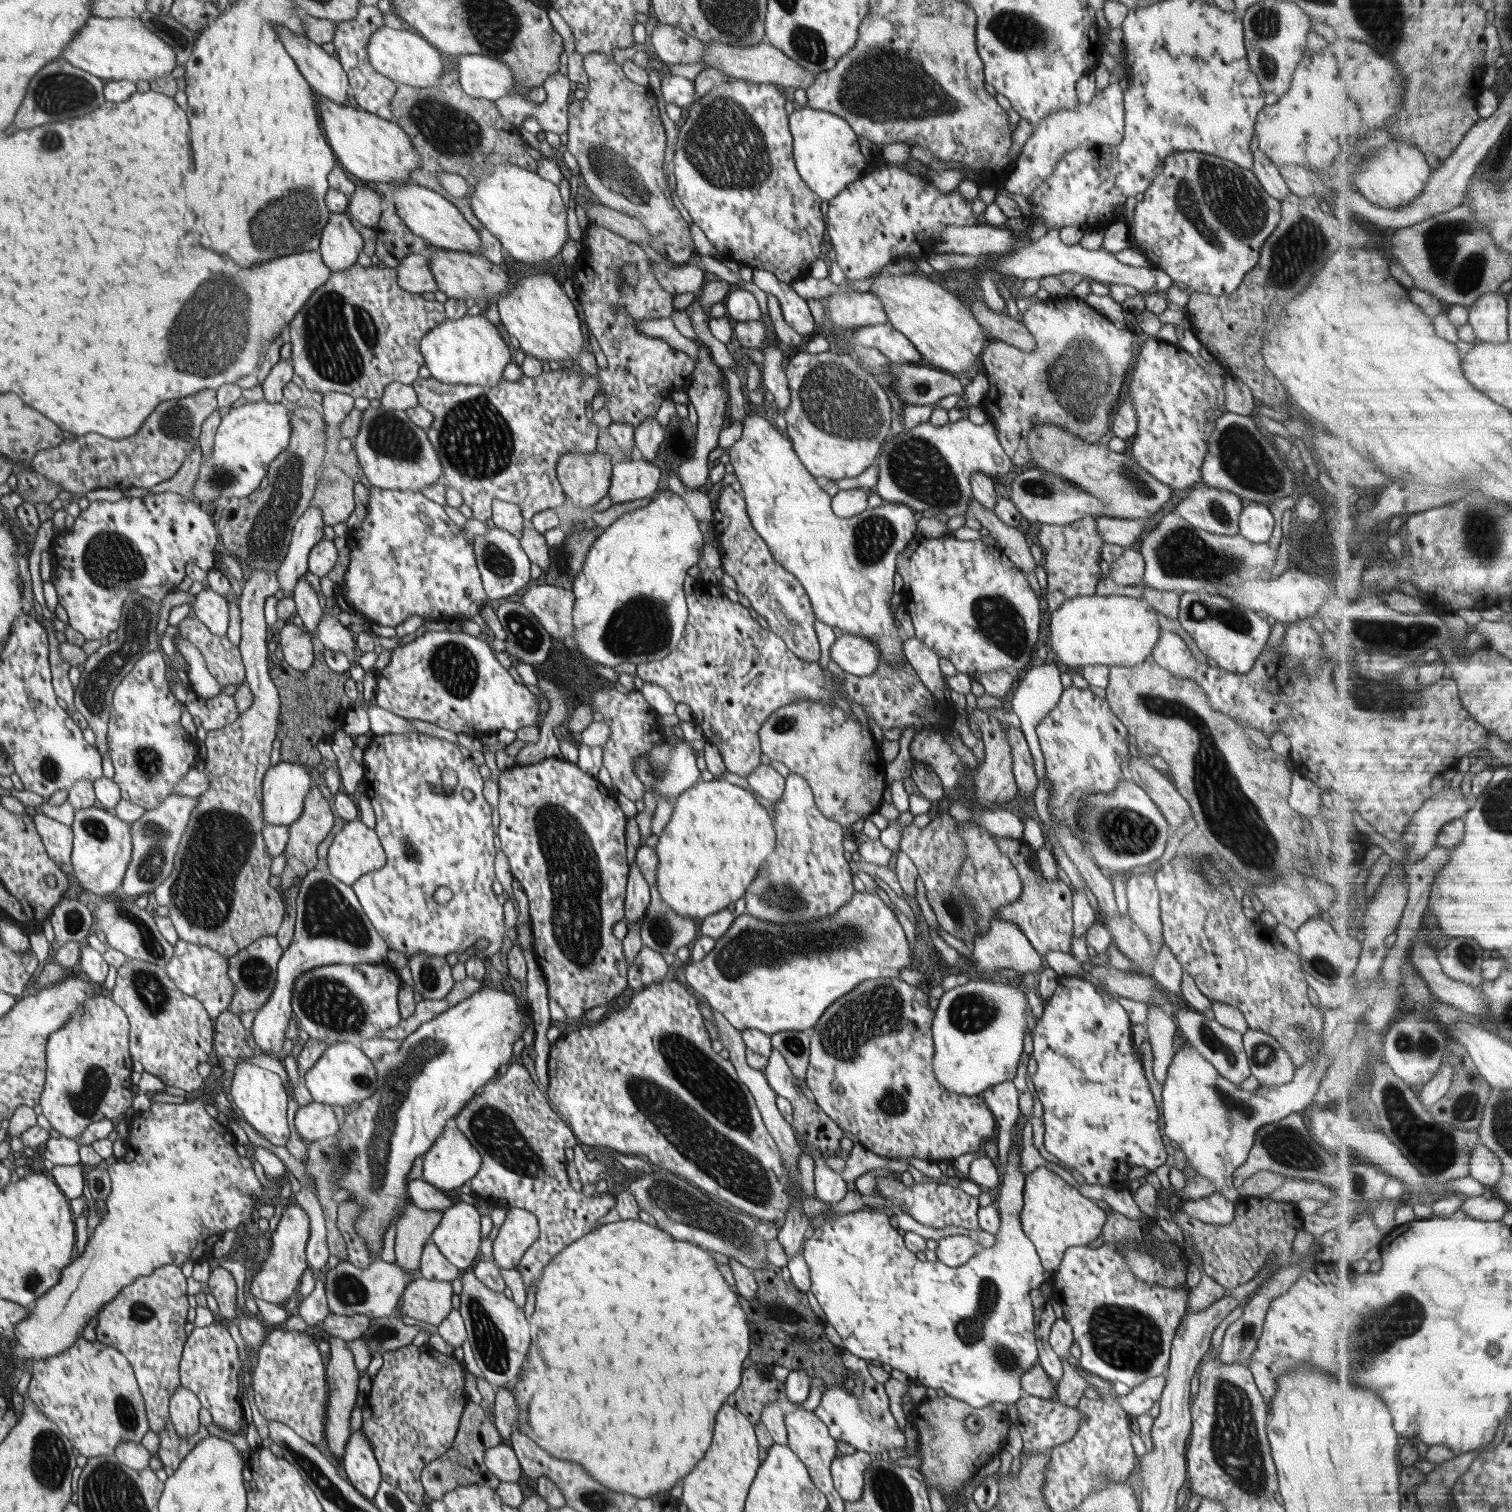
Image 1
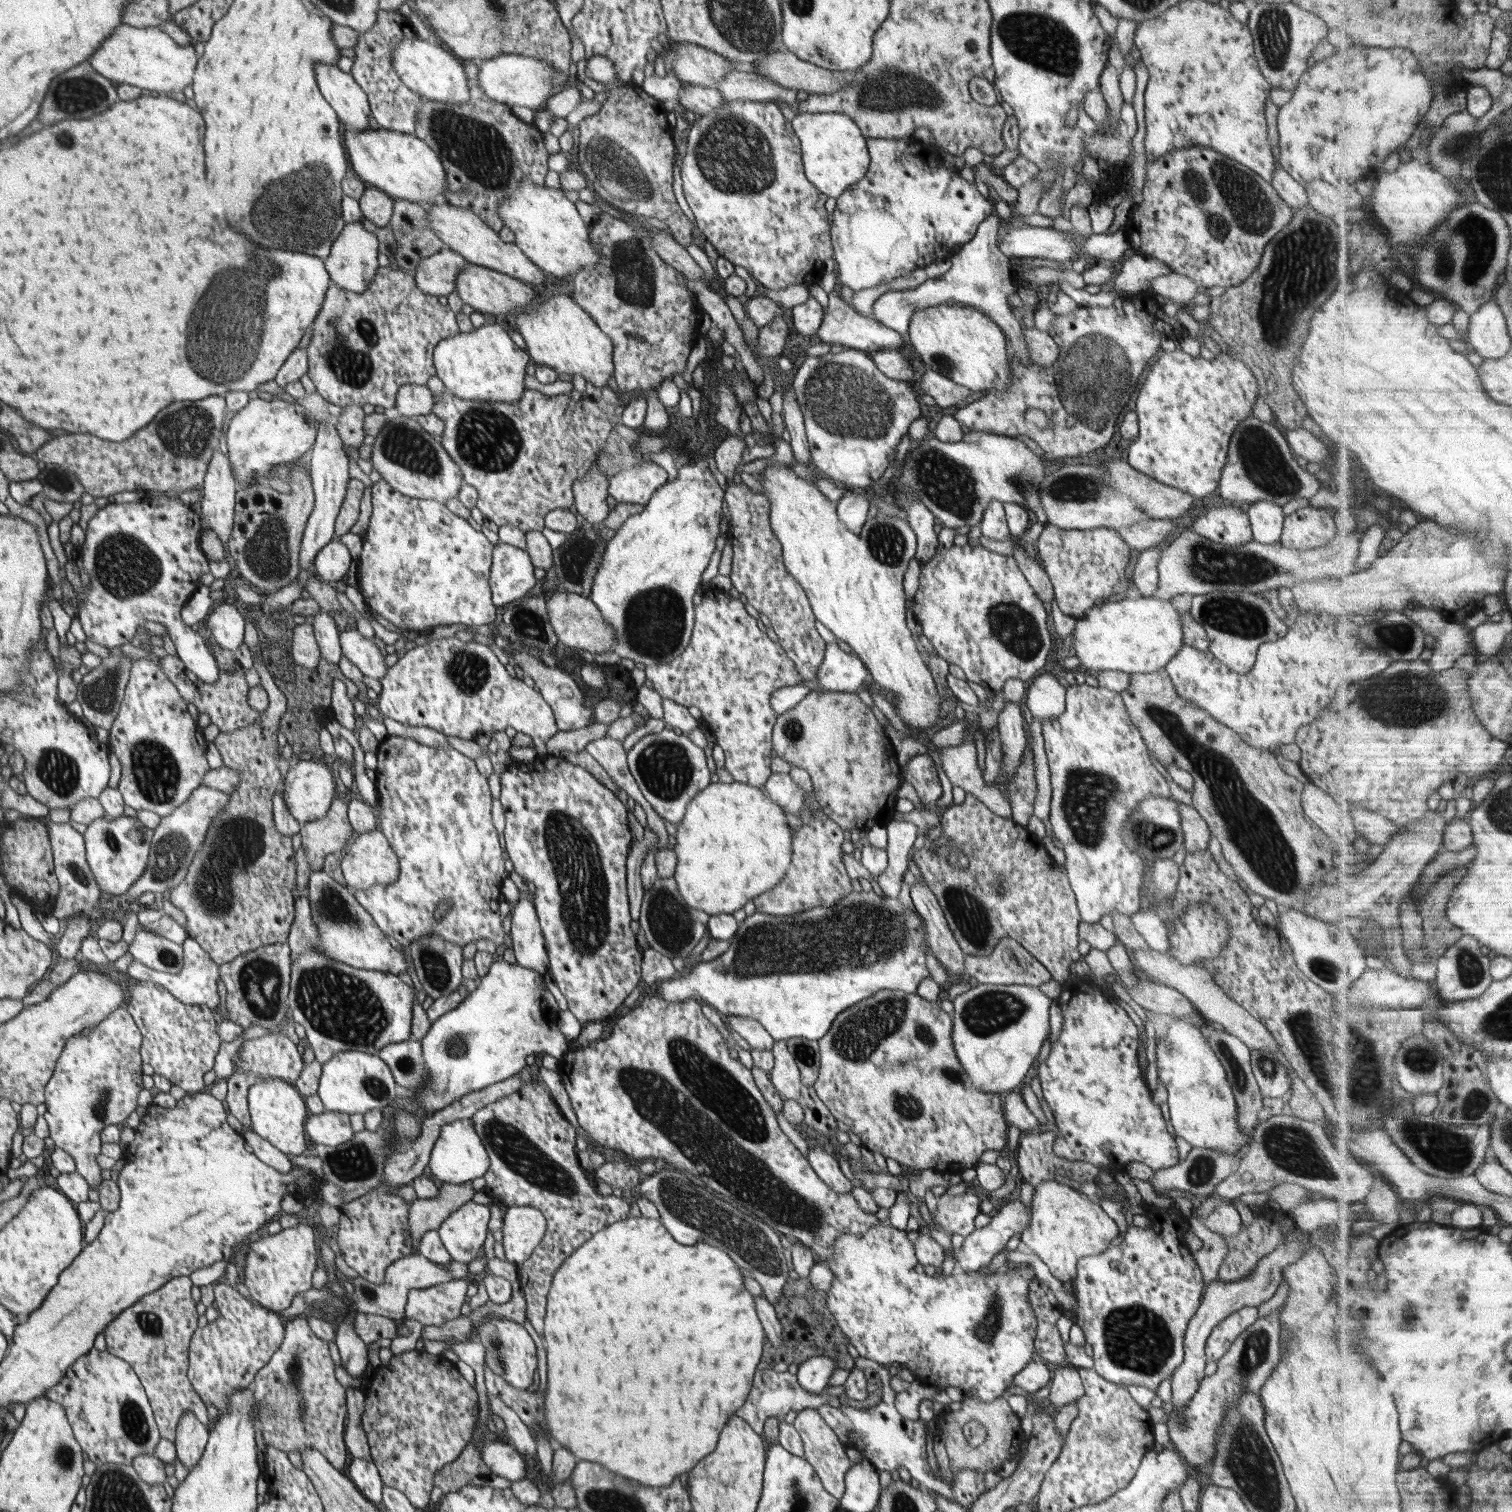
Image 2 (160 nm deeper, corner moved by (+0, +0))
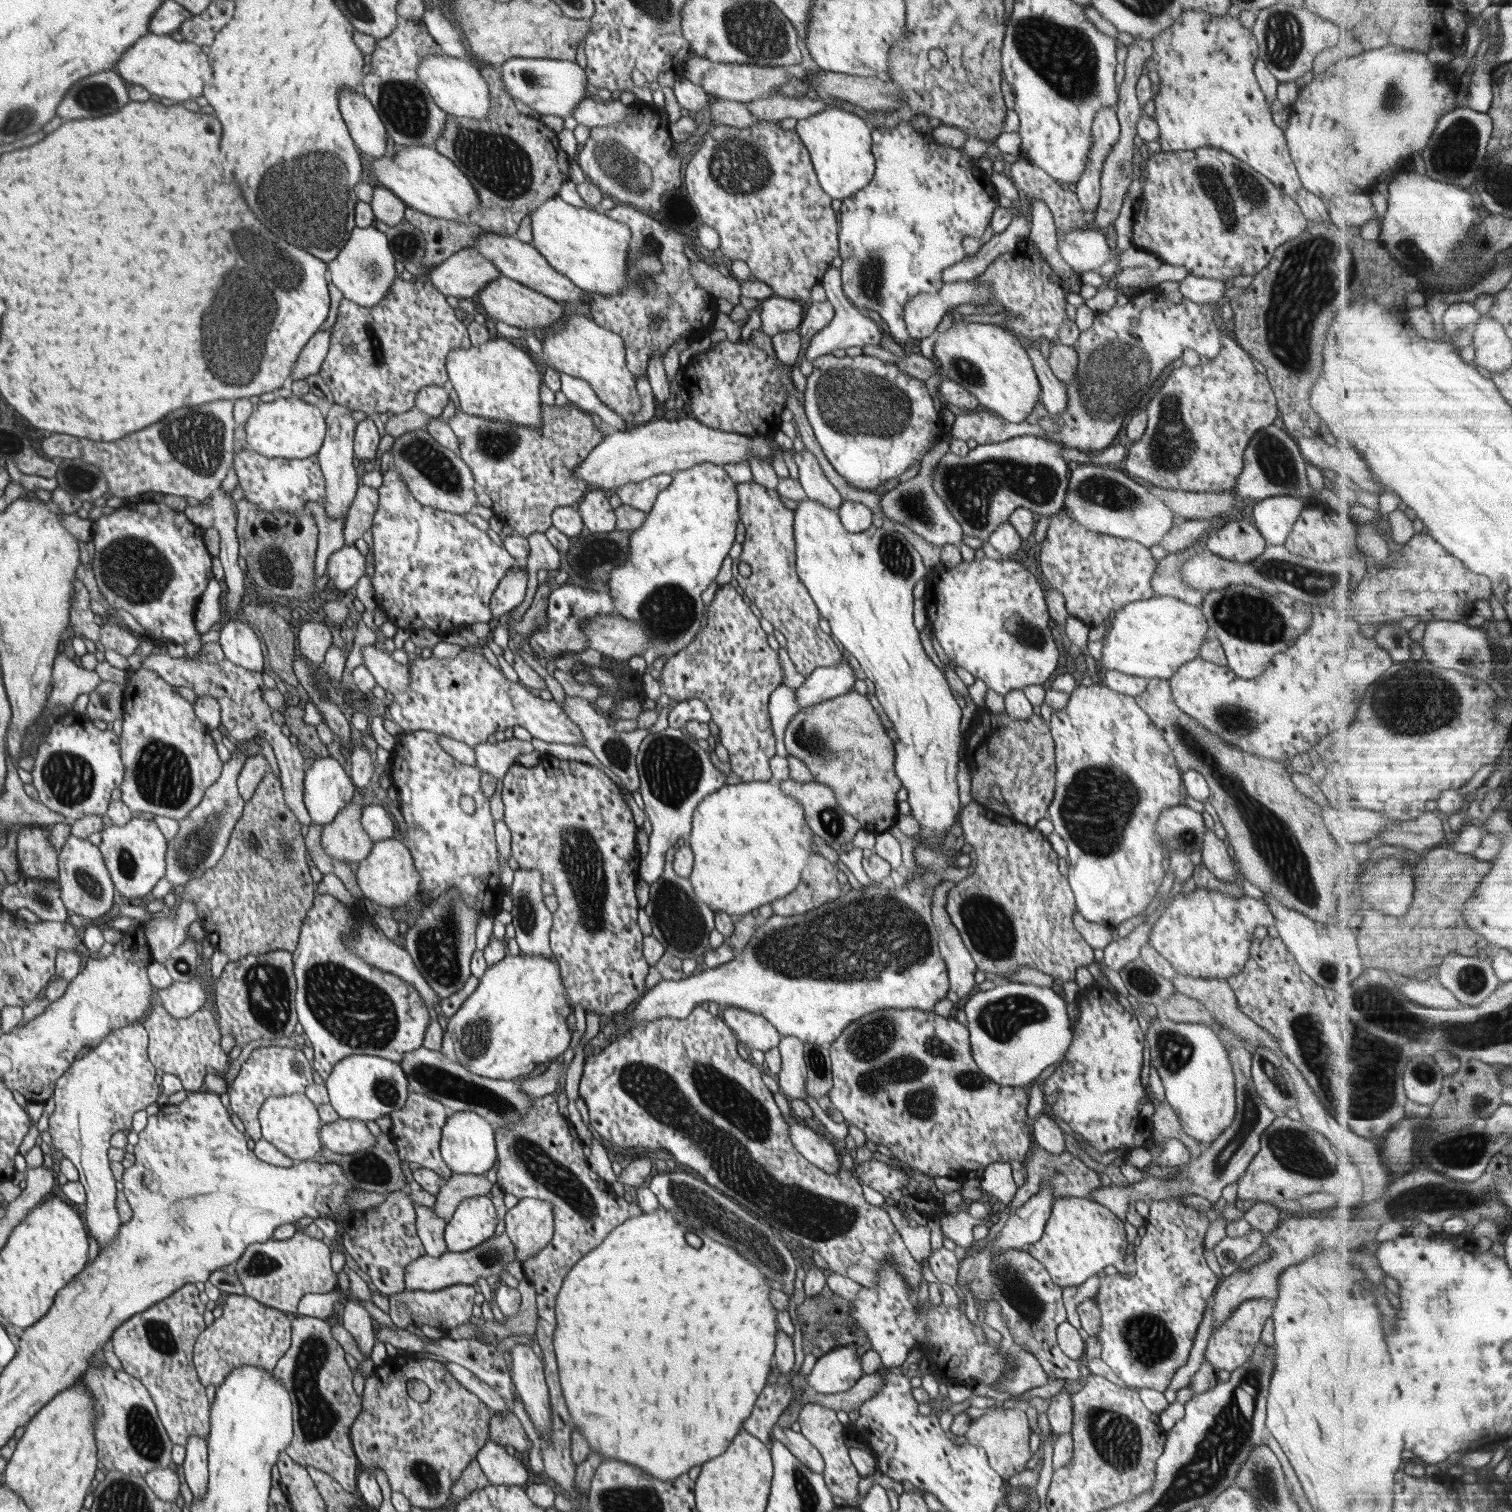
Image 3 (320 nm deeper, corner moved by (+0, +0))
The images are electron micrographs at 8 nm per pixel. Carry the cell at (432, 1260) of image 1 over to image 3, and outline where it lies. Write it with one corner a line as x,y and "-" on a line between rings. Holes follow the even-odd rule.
413,1202
418,1236
424,1245
425,1254
432,1257
442,1257
449,1250
447,1249
446,1230
447,1221
438,1216
432,1207
424,1206
418,1202

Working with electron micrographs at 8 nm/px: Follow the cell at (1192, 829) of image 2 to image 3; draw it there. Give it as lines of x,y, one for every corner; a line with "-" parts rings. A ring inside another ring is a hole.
1207,828
1204,841
1201,842
1200,853
1202,864
1219,880
1236,882
1238,871
1233,858
1230,856
1228,846
1224,844
1213,830

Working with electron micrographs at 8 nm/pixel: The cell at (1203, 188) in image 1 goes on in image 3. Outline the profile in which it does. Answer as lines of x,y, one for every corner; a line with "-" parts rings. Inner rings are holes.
1214,147
1197,148
1194,151
1164,151
1161,150
1152,153
1151,157
1147,157
1142,163
1144,172
1148,172
1148,176
1144,176
1143,189
1140,196
1133,201
1133,231
1132,244
1134,247
1157,256
1162,263
1174,266
1183,266
1188,270
1190,275
1200,278
1214,279
1224,282
1230,282
1234,277
1240,274
1250,274
1254,276
1263,268
1270,264
1270,260
1274,256
1276,249
1285,242
1298,238
1306,228
1308,219
1303,215
1300,207
1293,197
1286,196
1275,184
1272,184
1268,178
1261,175
1256,169
1248,166
1243,160
1237,159
1236,156
1230,155
1229,152
1222,151

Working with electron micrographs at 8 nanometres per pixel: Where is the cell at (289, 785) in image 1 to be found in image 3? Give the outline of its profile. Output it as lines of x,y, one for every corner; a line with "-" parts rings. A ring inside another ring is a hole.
333,757
316,759
304,772
304,806
312,823
332,823
358,788

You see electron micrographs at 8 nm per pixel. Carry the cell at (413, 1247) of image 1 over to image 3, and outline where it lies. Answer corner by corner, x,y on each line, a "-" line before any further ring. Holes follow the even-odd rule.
454,1173
446,1181
446,1184
439,1188
433,1211
448,1222
464,1199
488,1195
490,1194
490,1190
492,1190
492,1185
486,1174
463,1175

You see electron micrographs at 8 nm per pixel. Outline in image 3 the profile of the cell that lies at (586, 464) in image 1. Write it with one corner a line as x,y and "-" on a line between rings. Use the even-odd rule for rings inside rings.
594,488
586,493
584,501
579,504
579,509
583,526
590,532
608,533
615,530
616,513
604,490

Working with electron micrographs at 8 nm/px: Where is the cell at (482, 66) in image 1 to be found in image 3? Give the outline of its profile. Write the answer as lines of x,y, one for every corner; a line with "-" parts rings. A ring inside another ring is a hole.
511,58
499,68
504,92
514,101
521,100
540,115
568,117
575,112
580,101
586,98
586,83
589,80
585,68
581,68
576,60

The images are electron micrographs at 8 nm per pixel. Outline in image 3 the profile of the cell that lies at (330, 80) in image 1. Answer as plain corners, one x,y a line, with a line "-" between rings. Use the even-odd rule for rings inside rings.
340,89
339,109
343,112
344,120
347,120
360,152
369,158
384,156
388,140
387,128
368,97
359,90

